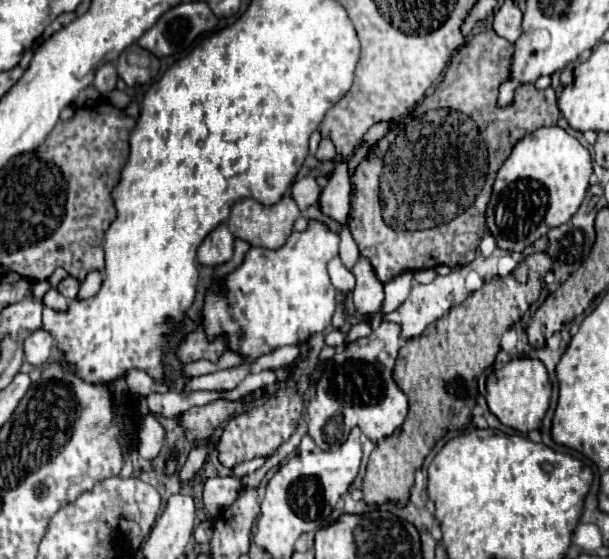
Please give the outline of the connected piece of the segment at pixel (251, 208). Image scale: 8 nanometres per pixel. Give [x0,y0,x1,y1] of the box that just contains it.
[227,194,301,250]

